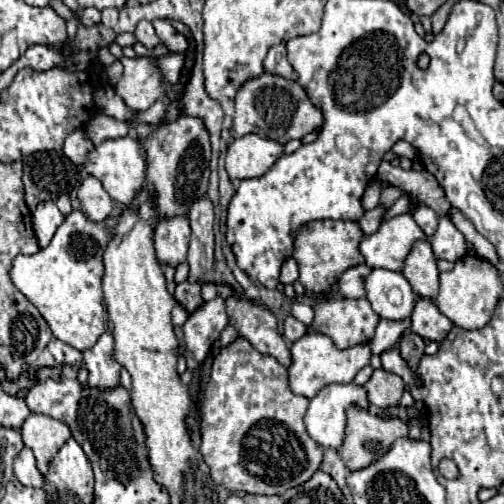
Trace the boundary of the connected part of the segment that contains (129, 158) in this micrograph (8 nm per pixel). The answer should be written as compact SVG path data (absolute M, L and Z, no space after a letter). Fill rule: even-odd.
M124 136L116 140L104 140L100 146L88 152L88 158L82 166L82 174L92 174L96 180L102 182L104 190L118 202L130 204L134 196L142 190L146 180L146 160L142 156L140 142L134 136Z

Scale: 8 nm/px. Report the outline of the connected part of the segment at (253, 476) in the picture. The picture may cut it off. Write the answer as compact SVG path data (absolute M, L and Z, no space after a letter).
M236 338L232 344L220 350L214 358L212 374L204 390L202 400L202 444L200 454L210 466L212 480L226 488L228 492L250 492L250 494L284 494L288 488L300 486L312 478L320 468L322 448L308 436L304 428L304 414L308 408L308 398L296 396L288 388L288 372L276 362L276 358L260 354L250 346L248 340Z

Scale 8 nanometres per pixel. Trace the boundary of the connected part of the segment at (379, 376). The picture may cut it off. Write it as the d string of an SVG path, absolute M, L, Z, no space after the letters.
M374 370L370 380L366 382L366 394L368 402L378 408L390 408L396 406L404 392L404 382L400 376L386 372L386 370Z

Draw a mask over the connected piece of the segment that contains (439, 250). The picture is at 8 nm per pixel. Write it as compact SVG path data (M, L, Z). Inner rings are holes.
M446 216L440 218L438 230L430 238L430 244L432 244L434 256L438 260L448 258L448 260L456 262L462 256L466 256L466 238L464 238L464 234L460 234L460 230L456 230L456 226L452 226L450 218L446 218Z

